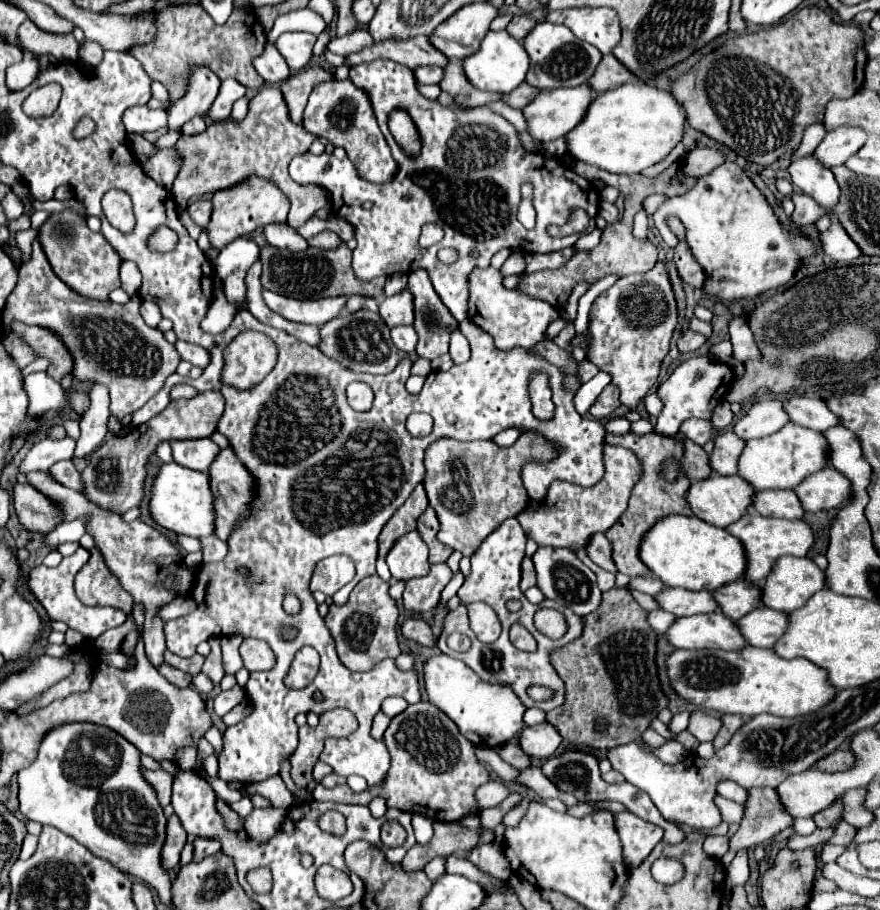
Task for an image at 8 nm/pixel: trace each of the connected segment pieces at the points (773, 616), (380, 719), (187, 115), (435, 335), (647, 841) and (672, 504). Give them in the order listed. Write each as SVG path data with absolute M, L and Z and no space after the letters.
M758 607L738 621L738 627L752 647L772 647L788 629L788 615L770 607Z
M378 713L378 715L374 717L374 723L372 723L372 737L382 739L382 735L384 735L384 731L386 731L388 723L390 723L390 719L388 719L384 713Z
M208 67L192 69L186 95L174 105L168 105L166 109L168 111L168 133L160 135L154 147L158 151L166 147L174 147L180 137L180 127L186 121L190 121L196 115L202 115L202 117L208 115L208 109L214 103L214 97L218 95L218 89L220 89L220 79Z
M416 269L408 275L408 289L414 293L416 321L414 329L418 333L416 353L424 359L436 359L448 353L450 329L458 327L450 311L444 307L440 297L430 285L430 277L424 269Z
M630 811L614 813L614 821L624 845L624 863L634 869L650 855L654 845L662 839L664 831L662 827L648 823Z
M608 433L606 435L606 443L618 445L618 447L624 447L624 449L630 449L638 457L638 461L642 463L642 477L640 477L638 485L634 485L634 489L632 489L632 495L630 495L630 501L628 501L626 511L616 521L616 525L606 533L606 537L610 539L610 543L614 547L614 563L618 565L618 571L620 573L626 573L630 577L652 575L646 569L644 561L638 559L638 547L642 543L642 537L654 527L656 521L660 521L666 515L674 515L674 513L688 515L688 513L692 513L690 511L690 505L686 501L690 479L682 473L682 469L678 467L680 473L678 473L678 477L674 481L666 481L662 477L664 463L676 461L680 465L680 459L684 455L684 445L680 441L676 441L676 439L672 439L672 437L662 437L658 433L646 433L646 435L634 435L634 433L614 435L614 433Z

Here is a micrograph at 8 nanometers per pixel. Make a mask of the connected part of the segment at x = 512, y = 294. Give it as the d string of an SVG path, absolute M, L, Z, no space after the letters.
M488 265L486 269L474 269L470 273L470 285L468 285L468 317L472 323L476 323L480 329L490 333L494 337L496 347L500 349L512 349L516 345L520 347L534 347L536 343L546 339L548 325L560 317L558 309L552 305L534 299L520 289L506 289L502 285L502 273L500 269L494 269Z

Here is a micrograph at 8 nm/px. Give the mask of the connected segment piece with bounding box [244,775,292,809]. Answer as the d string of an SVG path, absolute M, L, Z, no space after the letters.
M272 775L272 777L268 777L268 779L264 779L264 781L260 781L260 783L250 783L250 785L244 785L244 789L246 789L246 793L248 793L248 797L252 797L252 795L262 795L262 797L266 797L266 799L270 799L270 803L274 805L274 807L290 807L290 791L288 791L288 787L284 785L284 781L282 781L282 777L280 775Z

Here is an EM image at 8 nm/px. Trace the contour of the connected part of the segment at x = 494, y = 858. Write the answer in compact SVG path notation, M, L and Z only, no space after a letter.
M484 843L484 845L478 845L474 847L472 851L468 851L464 855L472 865L476 865L480 871L484 873L490 873L502 881L508 879L510 875L510 865L504 857L504 851L498 843Z

